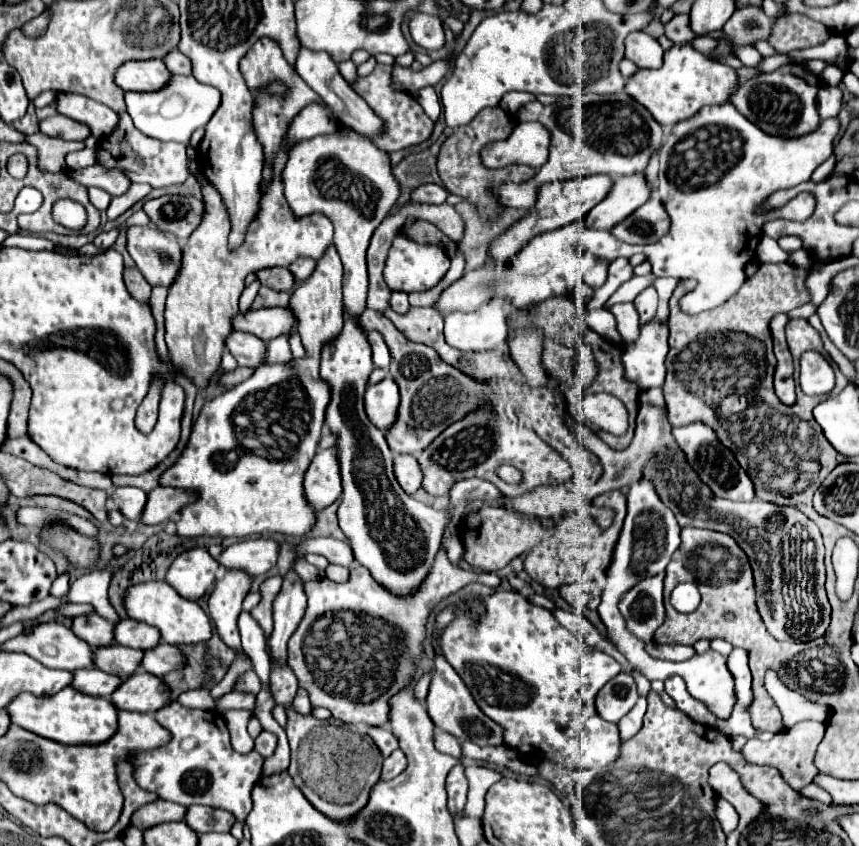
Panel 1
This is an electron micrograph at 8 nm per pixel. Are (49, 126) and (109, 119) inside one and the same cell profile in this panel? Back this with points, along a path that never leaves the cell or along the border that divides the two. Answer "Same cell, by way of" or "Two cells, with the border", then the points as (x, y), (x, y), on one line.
Two cells, with the border (58, 114), (62, 114), (62, 116), (70, 117), (71, 119), (80, 121), (82, 124), (90, 126), (91, 136)

